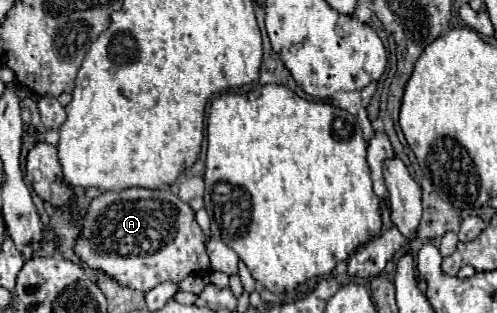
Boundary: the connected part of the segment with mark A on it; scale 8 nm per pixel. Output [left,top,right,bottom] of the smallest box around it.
[74,188,210,292]

